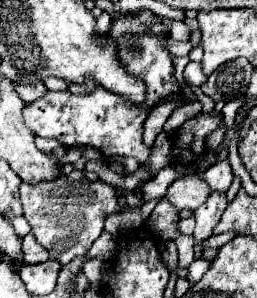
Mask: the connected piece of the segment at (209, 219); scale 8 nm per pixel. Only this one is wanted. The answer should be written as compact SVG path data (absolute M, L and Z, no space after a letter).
M212 190L208 200L194 212L196 214L196 228L194 228L194 250L196 250L196 258L200 258L200 242L206 240L212 234L212 228L218 224L224 208L228 204L228 198L224 192L216 192Z

